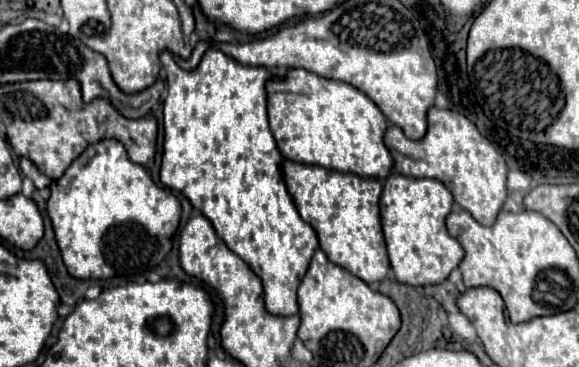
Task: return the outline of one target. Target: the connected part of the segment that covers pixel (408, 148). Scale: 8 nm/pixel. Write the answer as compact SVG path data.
M429 109L429 127L423 139L413 141L395 125L385 131L385 147L393 157L397 173L407 177L429 177L445 183L455 203L473 215L481 225L493 225L497 213L507 197L507 165L487 137L483 137L475 123L451 109Z

